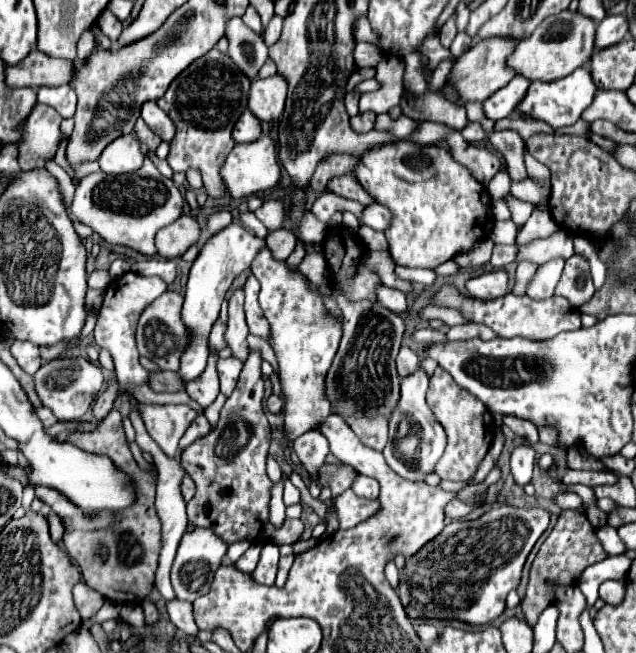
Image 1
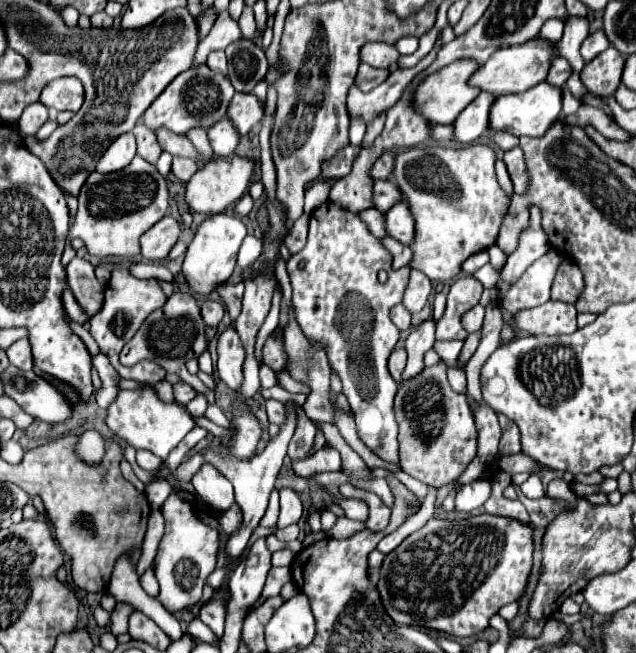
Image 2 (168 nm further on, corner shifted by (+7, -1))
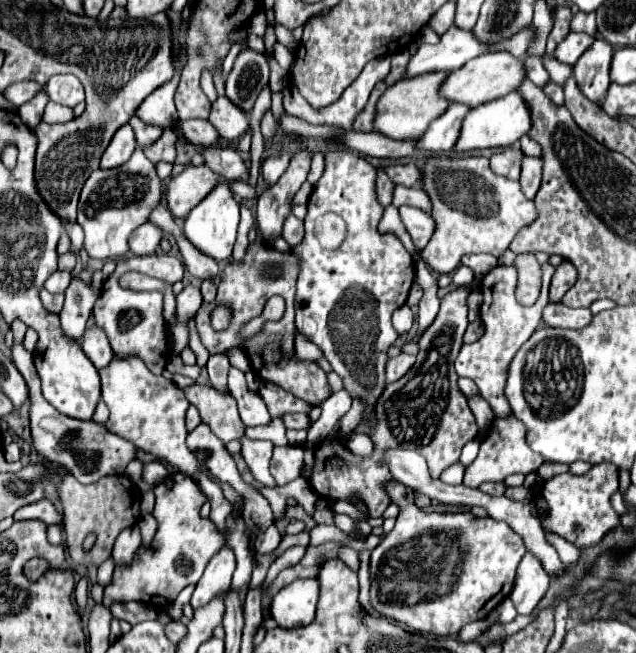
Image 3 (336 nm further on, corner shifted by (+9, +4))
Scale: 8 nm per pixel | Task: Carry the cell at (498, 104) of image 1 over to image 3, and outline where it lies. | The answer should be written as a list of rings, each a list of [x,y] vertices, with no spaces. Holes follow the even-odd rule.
[[[451,103],[447,107],[447,111],[437,117],[427,131],[415,141],[415,149],[419,151],[429,151],[429,153],[445,153],[451,151],[457,137],[459,137],[459,129],[461,129],[461,121],[463,117],[469,113],[469,107],[465,109],[465,105],[455,105]]]

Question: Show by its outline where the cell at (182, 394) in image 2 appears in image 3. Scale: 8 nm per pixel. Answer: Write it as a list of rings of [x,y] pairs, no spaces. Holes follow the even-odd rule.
[[[193,385],[185,389],[185,395],[189,403],[197,407],[201,421],[209,425],[223,443],[245,435],[245,425],[239,417],[237,403],[229,393],[221,393],[211,385]]]

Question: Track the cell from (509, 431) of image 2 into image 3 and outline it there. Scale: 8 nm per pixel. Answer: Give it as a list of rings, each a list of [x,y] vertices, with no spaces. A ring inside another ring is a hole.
[[[497,265],[493,267],[479,283],[479,289],[483,293],[483,305],[481,305],[481,321],[485,325],[485,333],[479,341],[471,345],[463,345],[459,351],[459,357],[455,361],[455,369],[459,377],[469,377],[477,383],[481,395],[487,399],[491,409],[495,411],[495,417],[509,417],[509,401],[505,397],[505,381],[507,381],[507,369],[509,361],[515,357],[517,349],[533,335],[533,331],[541,323],[543,307],[549,303],[549,283],[555,273],[553,265],[543,265],[543,289],[539,295],[539,301],[533,307],[517,305],[515,299],[515,281],[517,281],[517,269],[511,265]]]

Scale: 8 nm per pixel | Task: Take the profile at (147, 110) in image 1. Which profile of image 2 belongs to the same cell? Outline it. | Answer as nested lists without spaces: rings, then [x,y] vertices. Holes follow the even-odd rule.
[[[155,130],[155,136],[157,136],[157,142],[159,146],[173,154],[173,156],[185,156],[185,158],[197,158],[197,152],[195,148],[191,146],[191,142],[187,140],[187,136],[181,136],[181,134],[175,134],[171,130]]]

